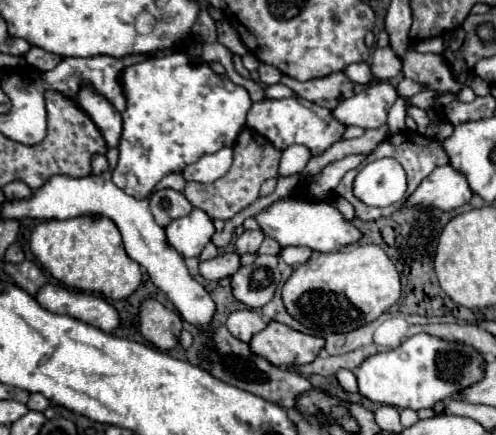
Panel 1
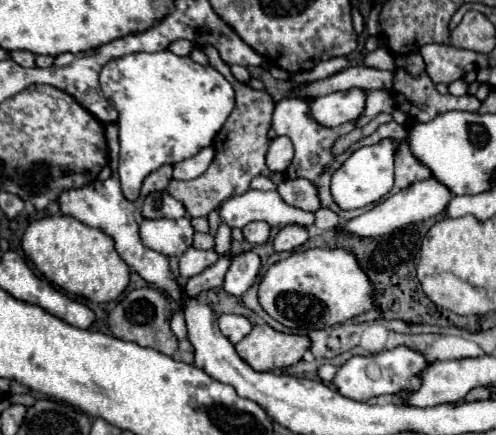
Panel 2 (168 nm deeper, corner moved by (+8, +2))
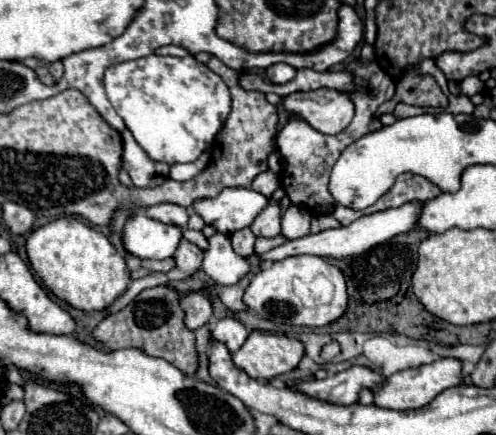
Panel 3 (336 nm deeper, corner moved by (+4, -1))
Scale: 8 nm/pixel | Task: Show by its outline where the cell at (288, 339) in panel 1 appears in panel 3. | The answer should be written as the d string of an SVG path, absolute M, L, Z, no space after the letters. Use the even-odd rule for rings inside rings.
M252 331L246 343L232 355L232 361L248 377L270 381L292 371L304 355L304 345L284 335Z

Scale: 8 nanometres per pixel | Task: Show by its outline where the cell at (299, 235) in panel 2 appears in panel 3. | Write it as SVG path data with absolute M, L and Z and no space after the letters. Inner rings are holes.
M290 205L282 215L282 235L286 239L298 239L310 233L310 213L300 205Z

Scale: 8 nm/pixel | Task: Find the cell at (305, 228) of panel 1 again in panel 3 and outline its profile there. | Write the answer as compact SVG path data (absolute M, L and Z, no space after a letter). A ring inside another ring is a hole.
M226 187L212 199L196 199L192 211L218 233L230 235L248 227L254 217L268 205L268 197L248 187Z

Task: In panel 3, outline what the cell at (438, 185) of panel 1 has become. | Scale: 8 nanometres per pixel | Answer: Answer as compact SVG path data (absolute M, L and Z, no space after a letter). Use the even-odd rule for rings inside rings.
M406 203L398 209L386 209L386 211L380 211L380 213L374 213L374 215L364 215L360 219L356 219L354 223L350 223L348 227L338 227L338 229L326 229L318 235L304 235L300 239L290 239L262 255L260 261L282 261L286 257L292 257L292 255L316 255L316 257L334 257L334 259L344 259L344 257L352 257L352 255L360 255L376 245L382 245L386 243L388 239L400 235L400 233L406 233L410 229L416 227L416 221L418 221L418 215L420 215L420 209L422 209L422 203Z

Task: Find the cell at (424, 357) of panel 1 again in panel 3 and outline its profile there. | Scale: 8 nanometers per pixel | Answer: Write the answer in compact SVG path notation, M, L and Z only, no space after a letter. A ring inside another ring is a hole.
M350 367L342 373L330 375L322 381L300 381L292 385L294 391L300 391L312 399L320 399L334 405L354 405L358 401L358 391L362 387L376 389L380 387L384 377L368 367Z

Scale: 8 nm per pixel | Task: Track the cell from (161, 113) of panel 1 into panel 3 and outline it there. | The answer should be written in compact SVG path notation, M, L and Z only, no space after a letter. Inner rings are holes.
M148 55L134 61L124 61L106 69L104 85L112 107L124 119L126 129L134 135L136 143L150 155L150 159L168 165L192 163L192 159L198 159L206 149L210 149L216 133L220 131L224 119L230 113L228 87L206 65L198 63L194 55L186 55L186 57Z

